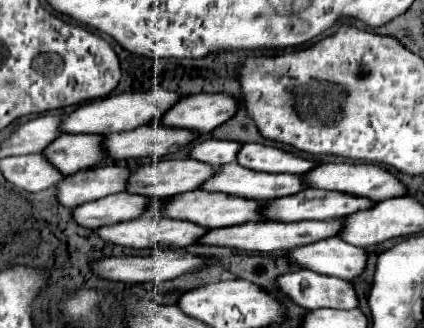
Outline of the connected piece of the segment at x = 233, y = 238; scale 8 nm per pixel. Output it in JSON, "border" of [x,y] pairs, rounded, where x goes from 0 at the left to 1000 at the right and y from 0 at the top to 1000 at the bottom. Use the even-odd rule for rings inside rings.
{"border":[[[769,671],[769,677],[585,677],[566,689],[542,689],[542,695],[505,695],[491,707],[472,744],[495,744],[495,750],[538,750],[538,756],[561,756],[561,762],[608,762],[608,768],[651,768],[651,762],[693,762],[722,744],[741,744],[750,732],[788,726],[807,701],[807,671]]]}

